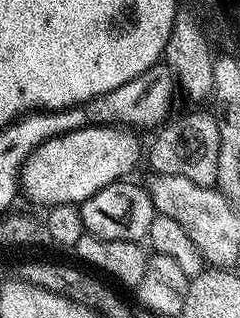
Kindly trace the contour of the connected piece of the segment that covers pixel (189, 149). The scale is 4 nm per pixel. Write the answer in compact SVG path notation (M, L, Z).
M194 111L191 115L171 118L157 128L158 136L150 147L150 168L154 173L172 173L176 177L188 177L196 185L214 187L218 181L220 165L220 129L217 118L206 111Z

